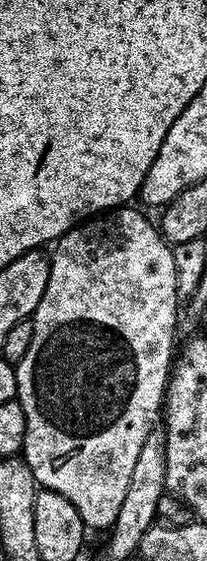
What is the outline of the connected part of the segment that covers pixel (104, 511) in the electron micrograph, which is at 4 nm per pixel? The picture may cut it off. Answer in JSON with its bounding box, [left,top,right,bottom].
[16,206,182,529]

